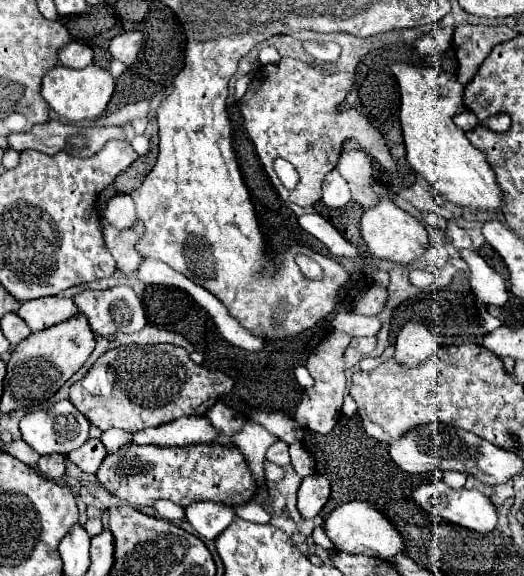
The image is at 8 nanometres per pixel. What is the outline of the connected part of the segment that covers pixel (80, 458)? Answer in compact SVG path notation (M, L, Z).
M88 439L80 449L68 455L68 459L74 465L78 465L84 473L96 473L104 457L106 457L106 449L100 439Z

